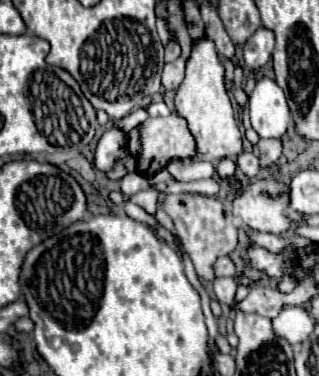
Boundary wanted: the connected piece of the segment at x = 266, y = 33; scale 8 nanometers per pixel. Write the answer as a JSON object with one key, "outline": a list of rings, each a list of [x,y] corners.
{"outline":[[[259,28],[243,48],[243,62],[251,70],[261,70],[269,60],[275,46],[275,34],[269,28]]]}

